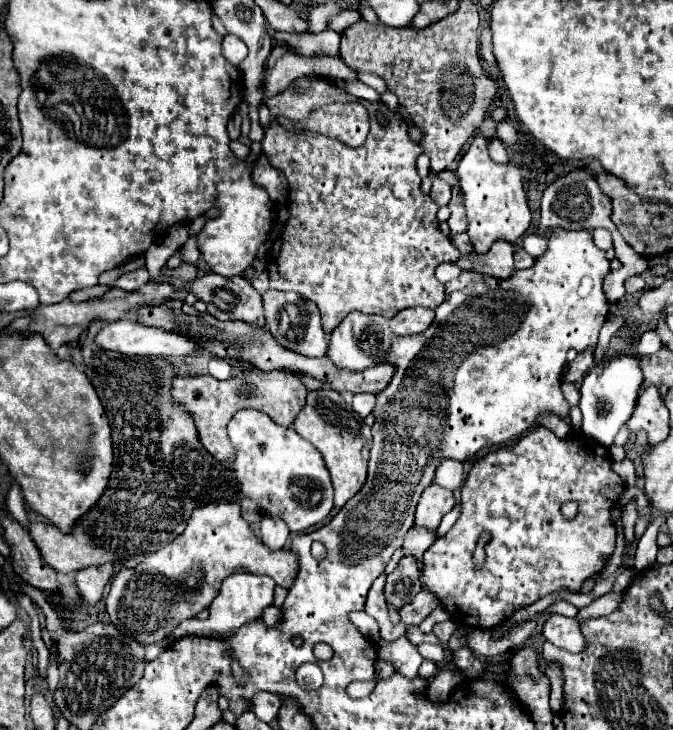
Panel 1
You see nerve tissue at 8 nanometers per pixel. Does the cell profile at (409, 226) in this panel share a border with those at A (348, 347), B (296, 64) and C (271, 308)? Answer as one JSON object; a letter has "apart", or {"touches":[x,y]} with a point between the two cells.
{"A":{"touches":[361,312]},"B":{"touches":[276,94]},"C":{"touches":[307,300]}}

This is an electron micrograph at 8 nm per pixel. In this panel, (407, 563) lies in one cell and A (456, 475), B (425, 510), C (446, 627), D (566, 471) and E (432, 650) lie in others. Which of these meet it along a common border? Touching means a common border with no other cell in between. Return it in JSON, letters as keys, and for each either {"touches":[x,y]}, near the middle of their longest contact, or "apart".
{"A":"apart","B":"apart","C":"apart","D":{"touches":[420,580]},"E":"apart"}

